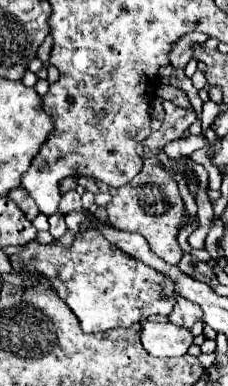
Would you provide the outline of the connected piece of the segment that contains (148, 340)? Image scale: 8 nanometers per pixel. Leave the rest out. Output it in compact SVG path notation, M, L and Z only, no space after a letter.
M142 323L140 339L144 349L156 357L180 357L188 351L194 335L174 323Z

